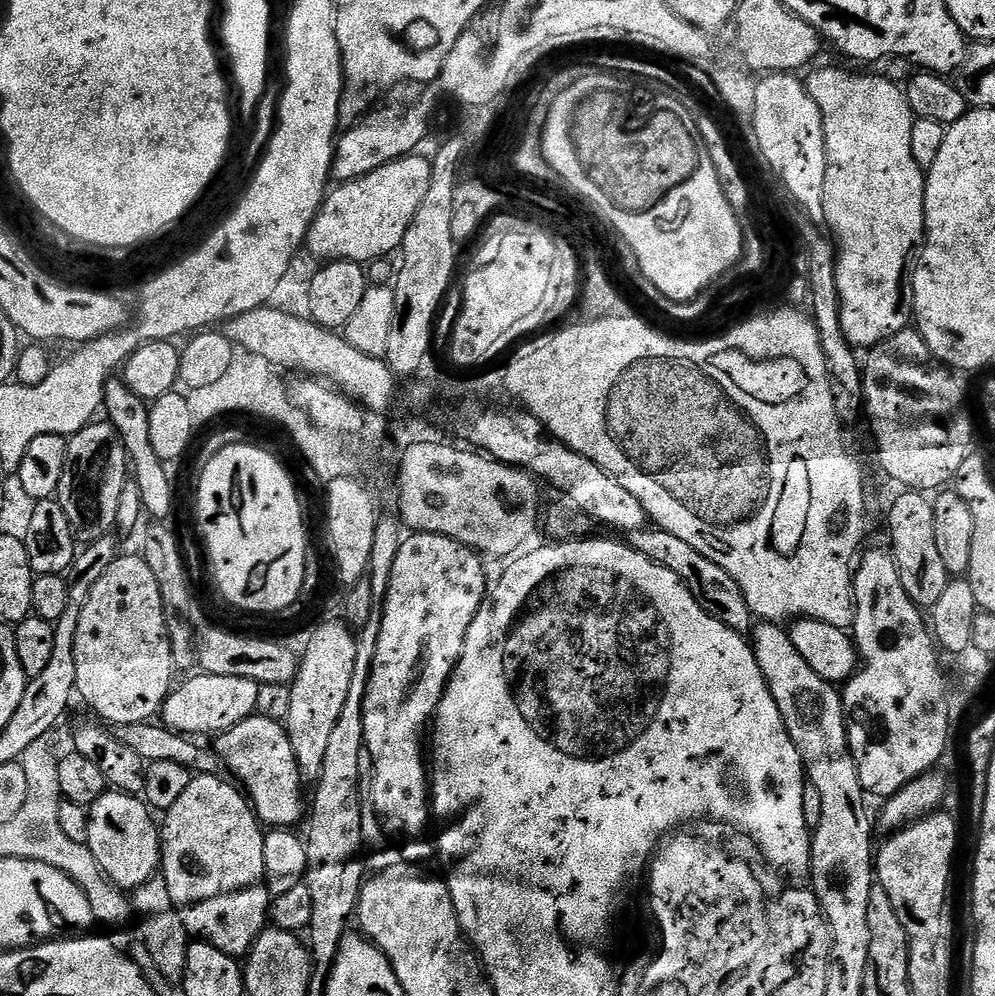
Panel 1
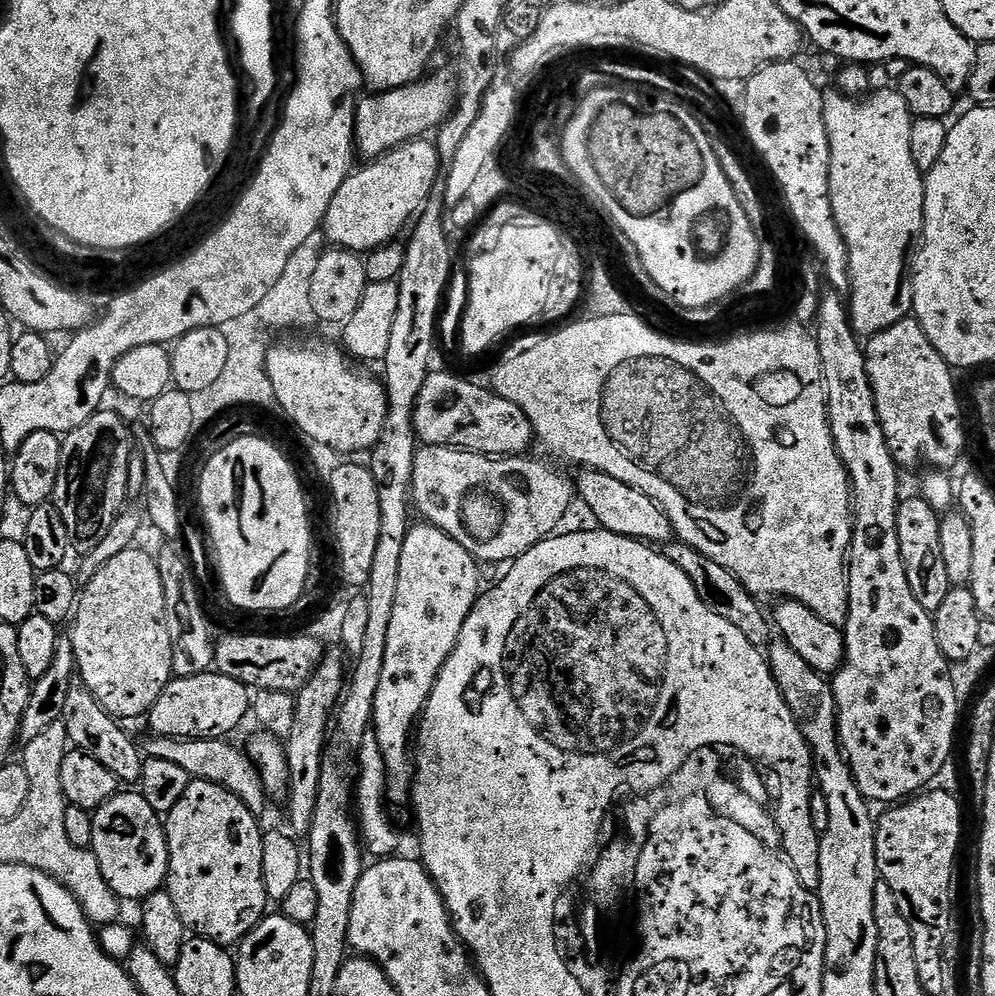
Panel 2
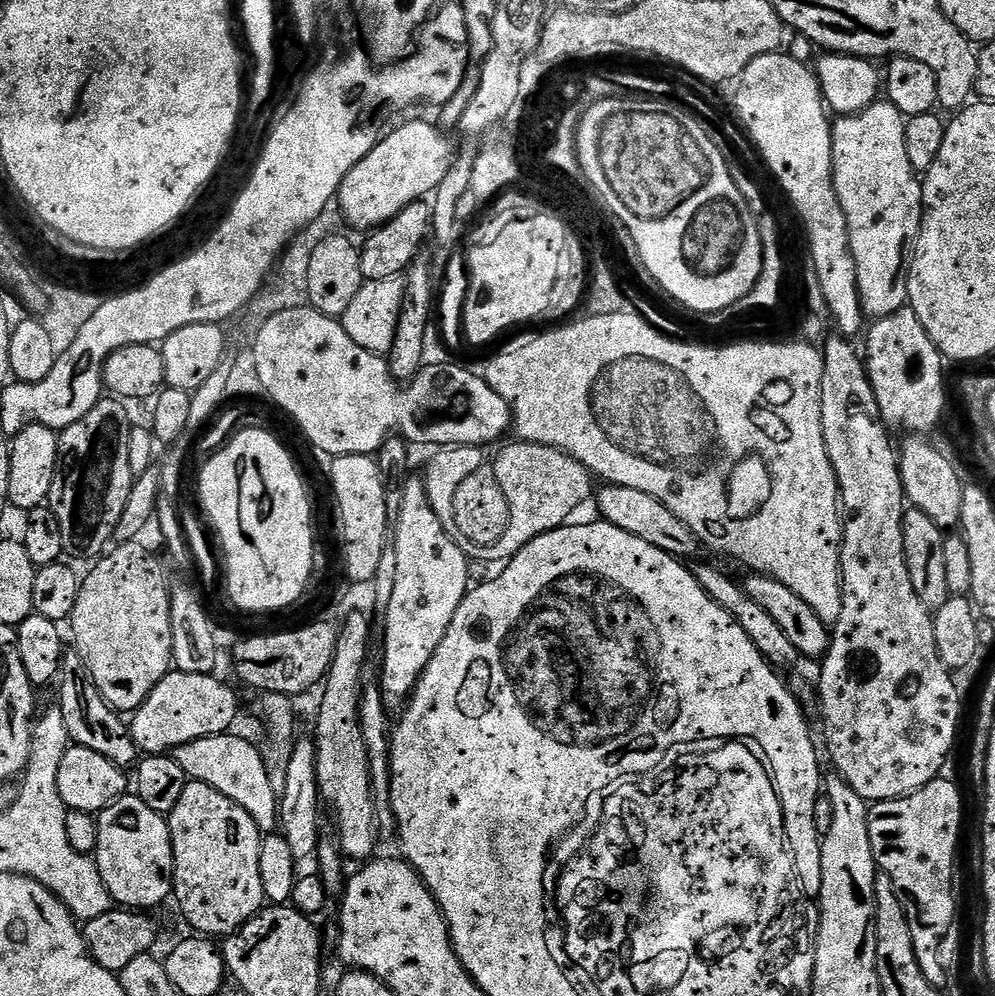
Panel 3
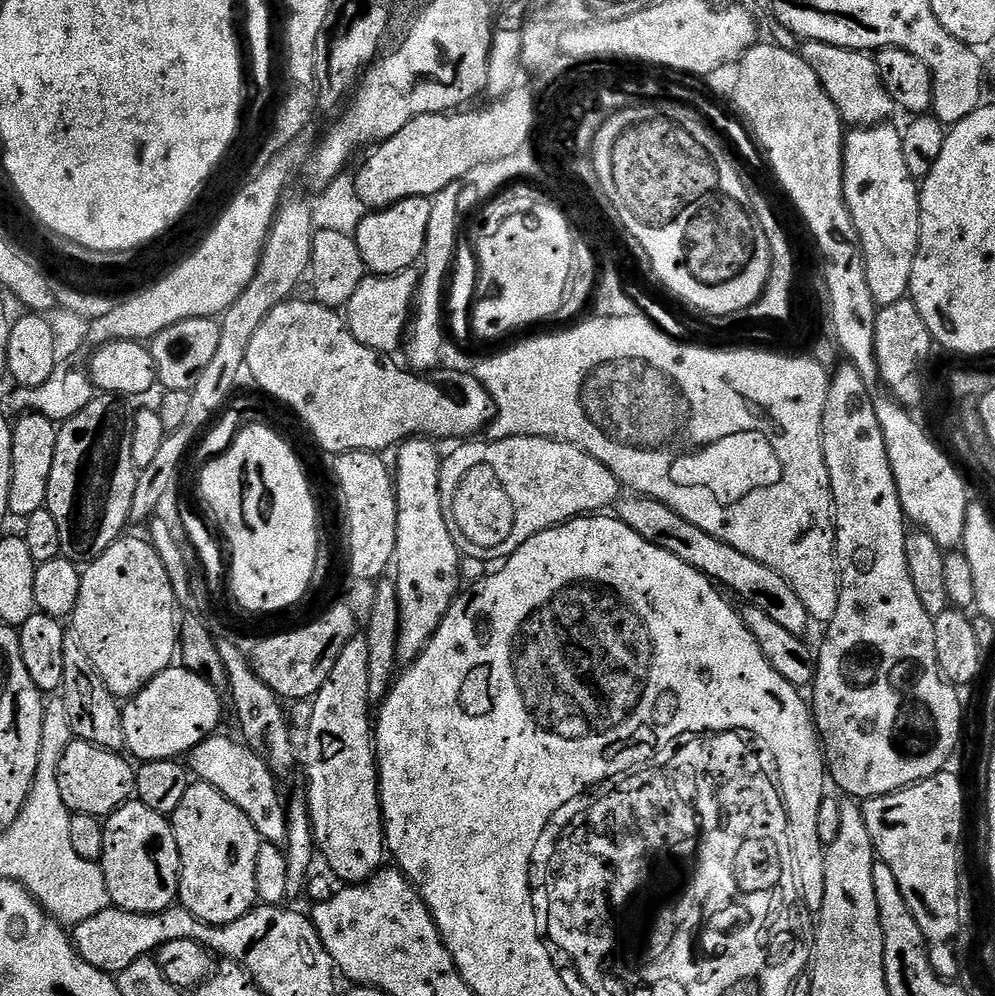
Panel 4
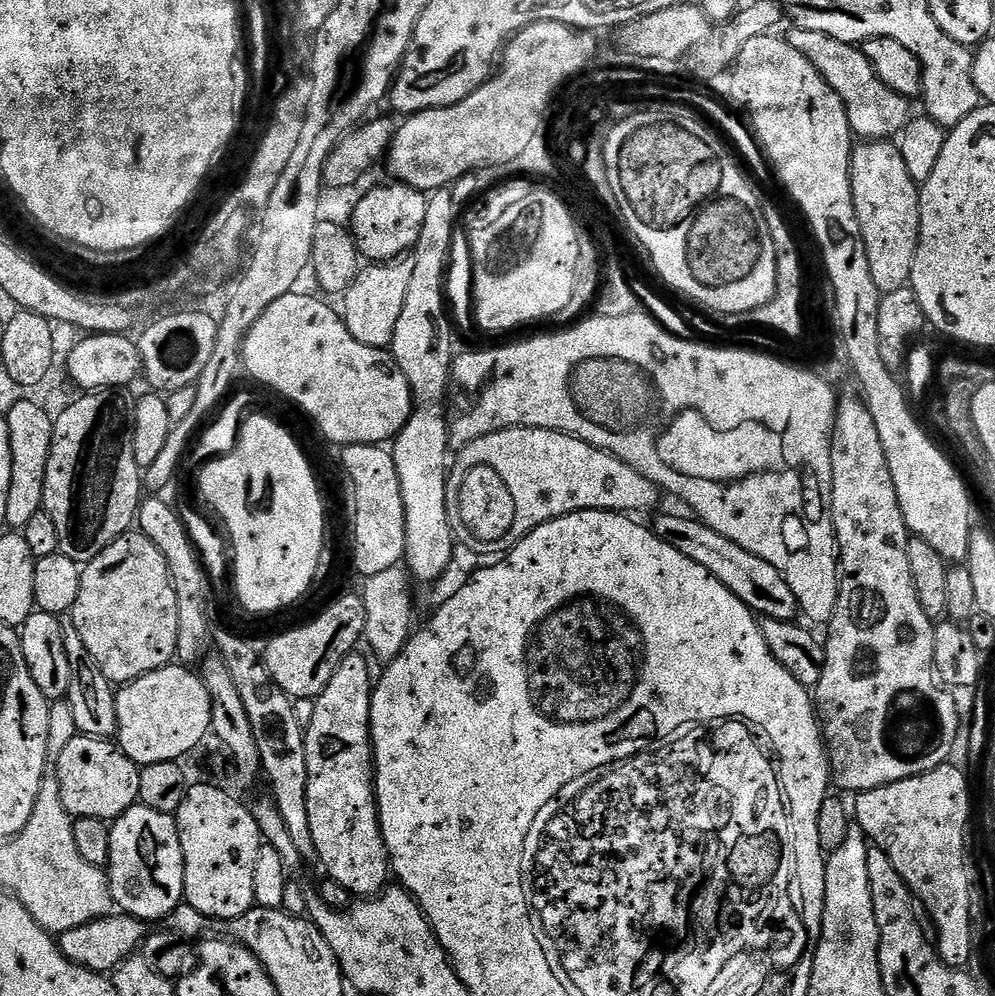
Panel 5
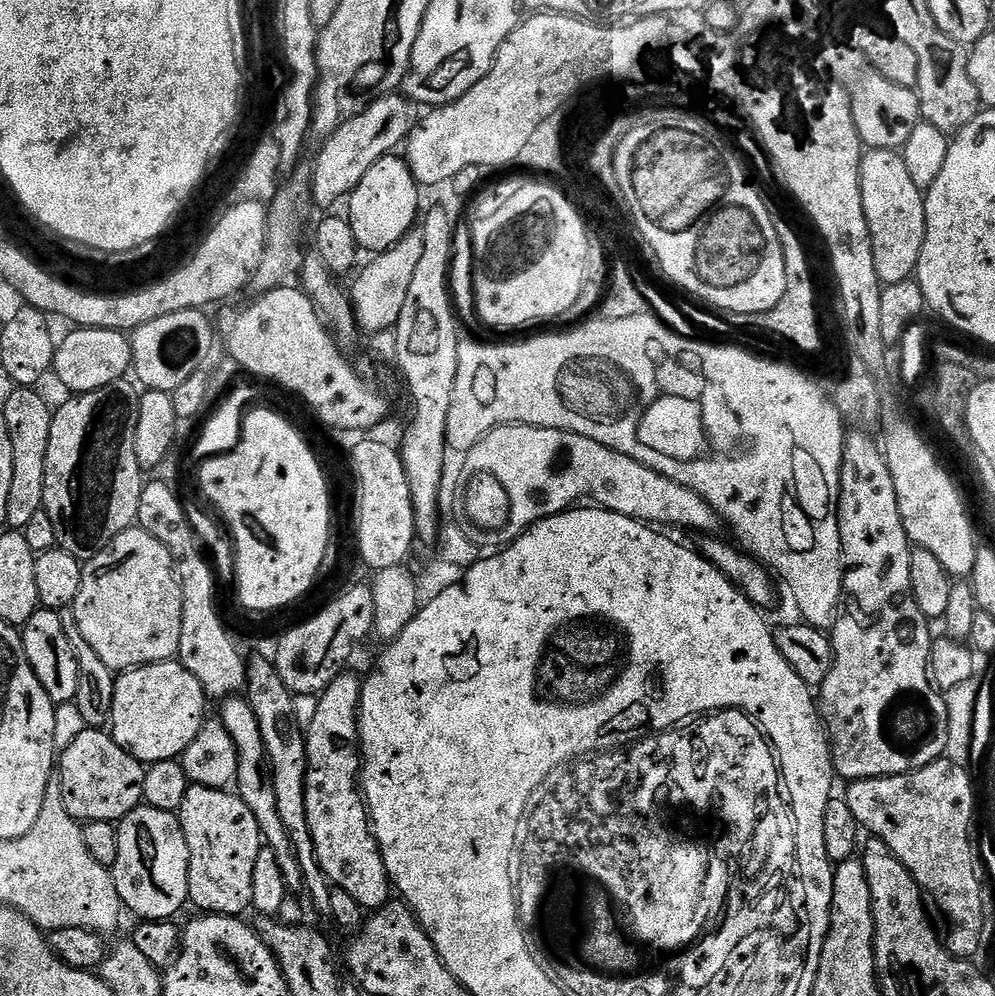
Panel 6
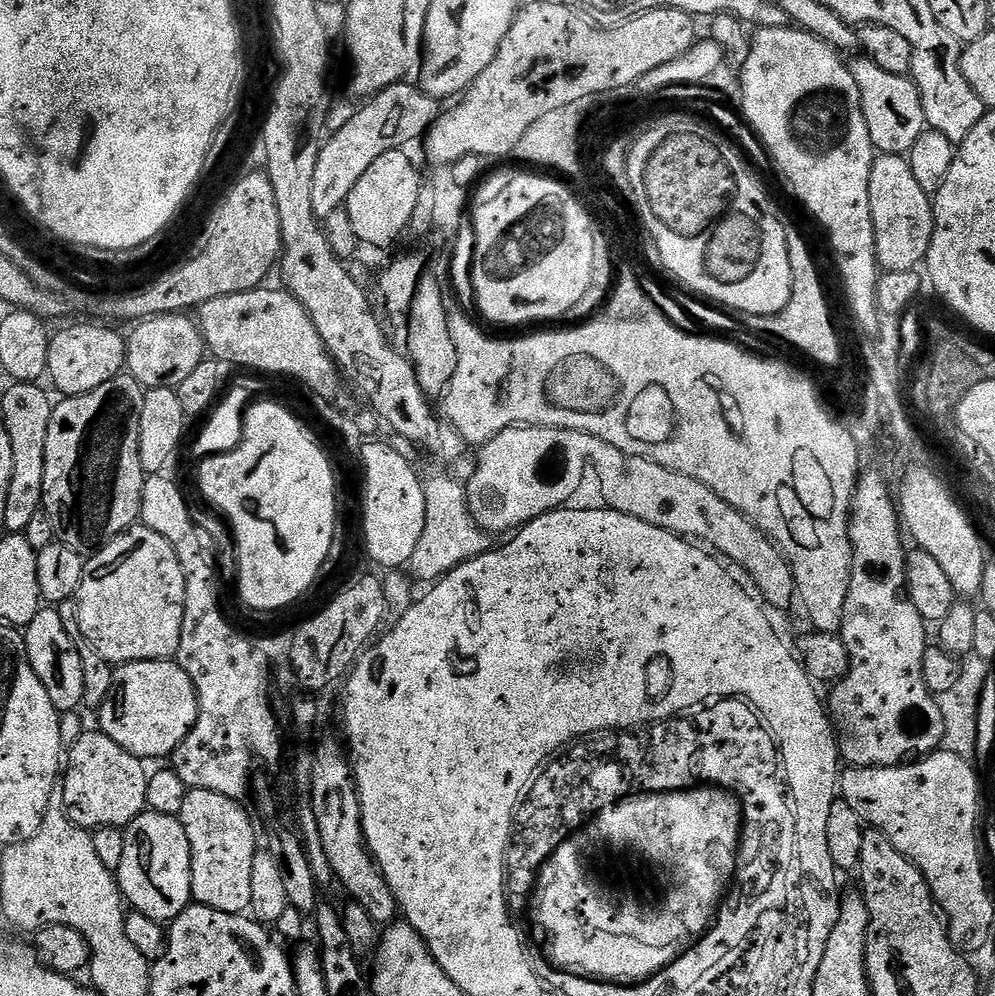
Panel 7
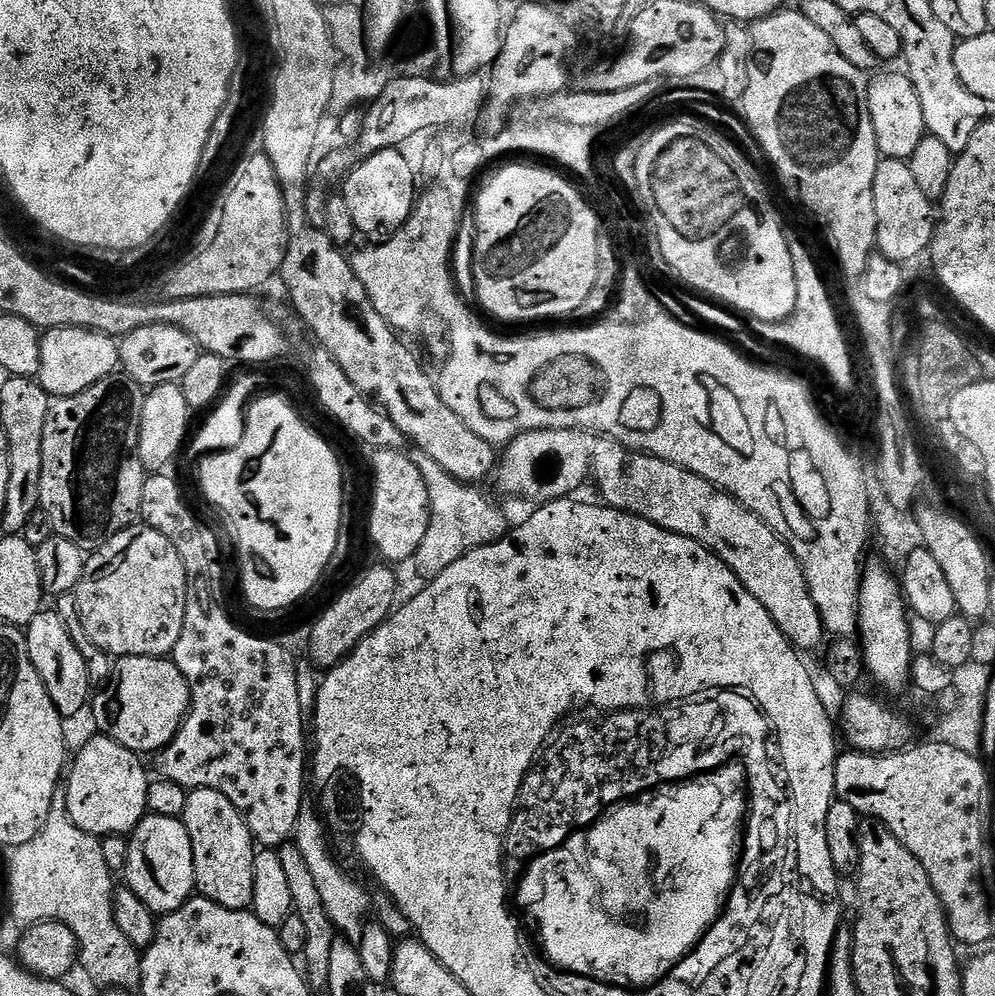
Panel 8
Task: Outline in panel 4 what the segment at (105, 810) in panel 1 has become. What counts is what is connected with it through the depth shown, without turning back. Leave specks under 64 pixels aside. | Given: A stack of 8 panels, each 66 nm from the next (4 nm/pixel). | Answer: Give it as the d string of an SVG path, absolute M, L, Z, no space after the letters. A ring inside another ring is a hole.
M139 802L123 804L104 820L106 846L99 860L109 898L127 912L161 912L173 907L180 895L180 855L169 817Z

